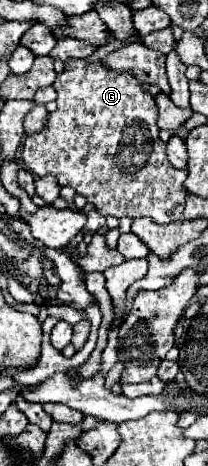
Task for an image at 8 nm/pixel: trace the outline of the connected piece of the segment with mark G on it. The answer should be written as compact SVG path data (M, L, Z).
M74 60L66 62L64 72L58 74L52 86L58 94L58 108L48 114L48 122L42 132L32 134L24 140L22 160L26 164L26 170L32 170L36 176L56 176L60 186L68 184L78 194L86 196L86 200L94 204L104 218L148 216L156 224L170 224L180 220L188 196L182 184L186 180L186 172L170 166L166 158L166 144L158 136L160 128L156 126L156 102L150 94L146 94L140 82L134 82L134 78L130 78L128 74L114 74L100 66L100 62Z

